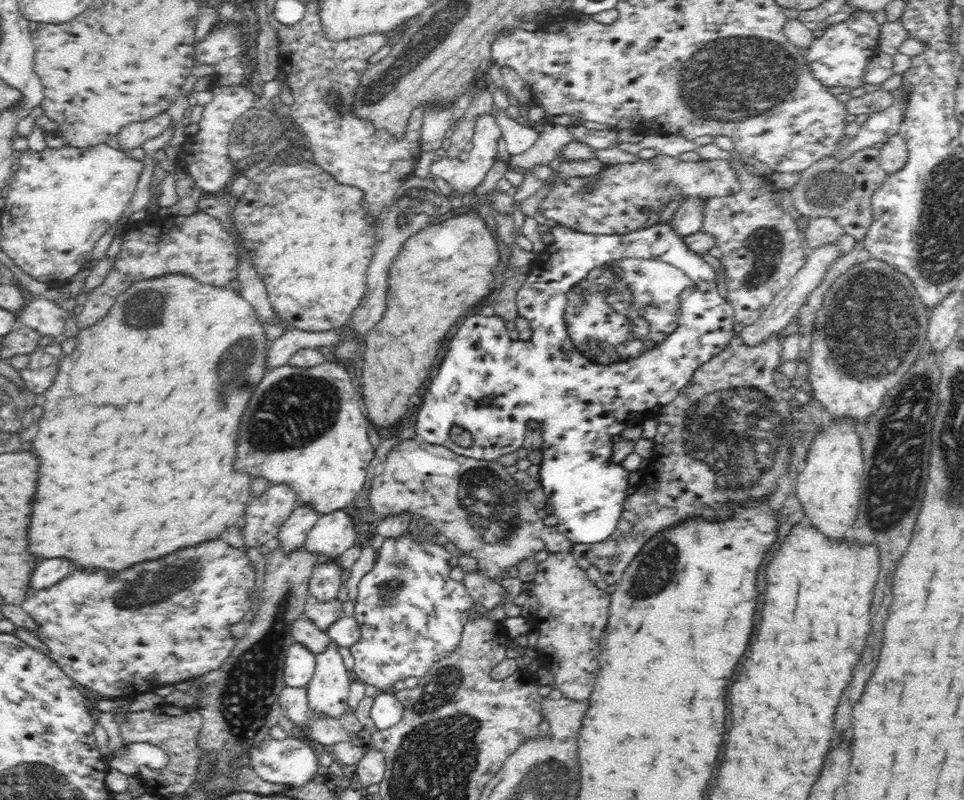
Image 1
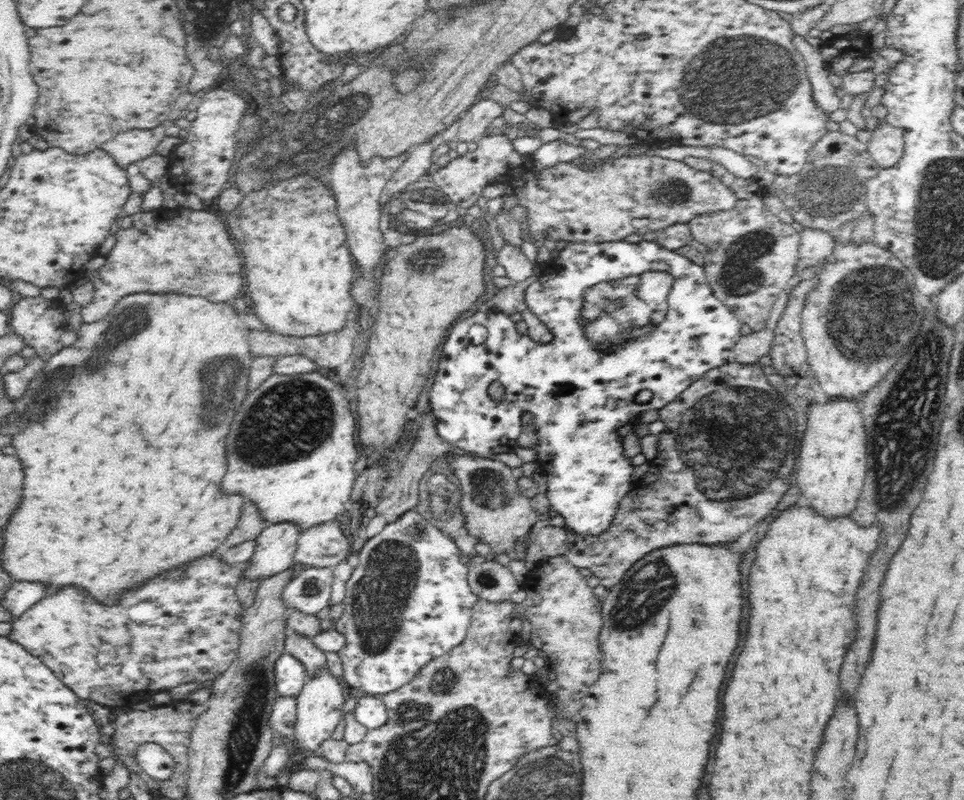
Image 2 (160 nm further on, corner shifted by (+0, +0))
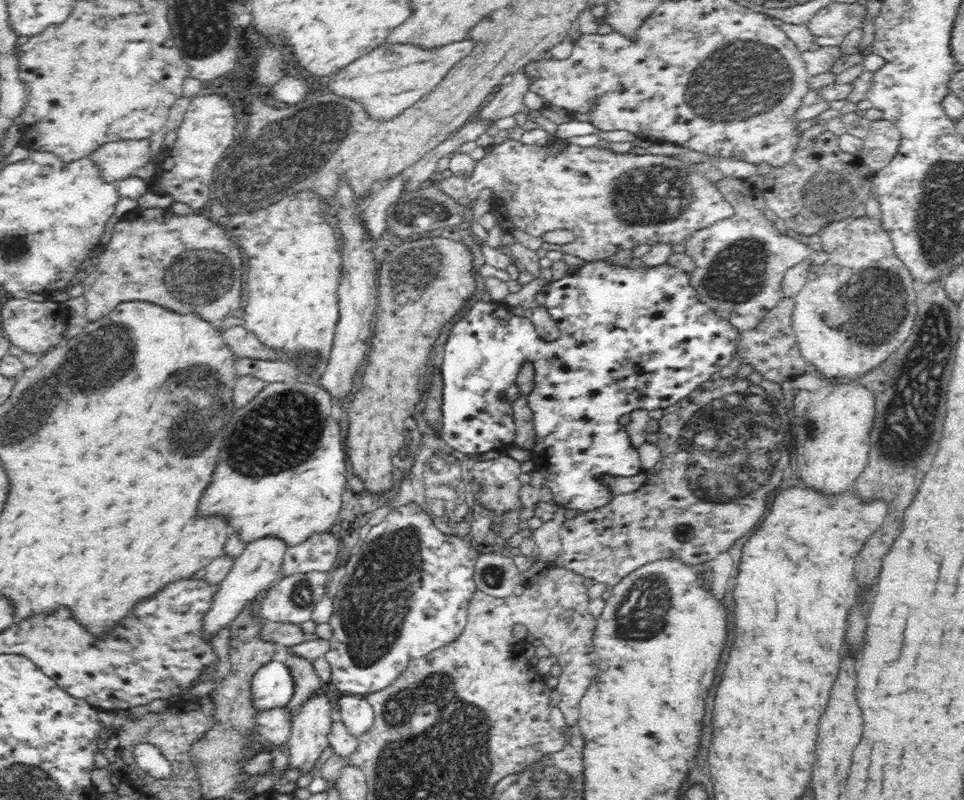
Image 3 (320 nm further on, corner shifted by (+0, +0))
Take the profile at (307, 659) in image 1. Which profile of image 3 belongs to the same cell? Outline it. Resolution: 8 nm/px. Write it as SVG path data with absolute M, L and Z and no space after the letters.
M277 660L261 666L251 682L251 701L257 712L286 706L294 694L294 681L288 667Z

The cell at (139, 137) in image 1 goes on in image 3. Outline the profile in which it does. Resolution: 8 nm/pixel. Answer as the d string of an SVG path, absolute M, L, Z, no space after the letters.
M149 138L114 140L99 146L89 159L97 164L102 180L114 183L133 176L137 168L154 162Z

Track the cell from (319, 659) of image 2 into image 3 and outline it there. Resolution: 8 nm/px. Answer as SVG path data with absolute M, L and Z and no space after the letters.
M277 645L277 651L273 654L273 660L285 664L292 675L295 686L294 694L285 708L293 716L298 714L300 706L306 700L310 700L316 694L316 690L323 688L325 683L316 674L312 660L294 656L287 648L288 646Z

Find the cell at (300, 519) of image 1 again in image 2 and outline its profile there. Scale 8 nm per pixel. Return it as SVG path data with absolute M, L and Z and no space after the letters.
M279 523L264 528L255 540L255 551L241 576L248 580L268 578L294 566L293 554L302 531L294 523Z

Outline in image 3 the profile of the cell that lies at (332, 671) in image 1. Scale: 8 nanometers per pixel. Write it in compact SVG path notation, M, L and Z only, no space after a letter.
M325 686L320 688L320 690L316 690L316 694L300 706L298 714L292 716L291 733L284 747L285 753L288 756L288 769L298 768L301 774L312 772L318 762L318 758L320 758L320 754L329 745L327 734L330 732L331 724L333 723L330 716L332 716L332 712L336 707L328 701L326 693Z

